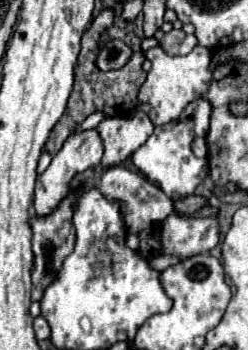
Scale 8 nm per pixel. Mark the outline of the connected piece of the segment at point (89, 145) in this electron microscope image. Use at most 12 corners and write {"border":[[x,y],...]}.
{"border":[[97,129],[75,131],[37,177],[37,215],[47,215],[77,173],[99,165]]}

